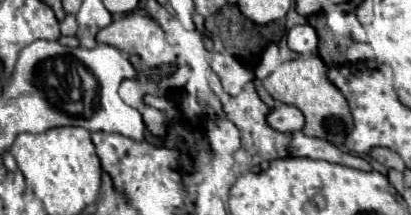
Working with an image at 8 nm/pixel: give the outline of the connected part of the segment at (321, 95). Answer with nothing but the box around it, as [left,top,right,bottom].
[263,55,353,141]

